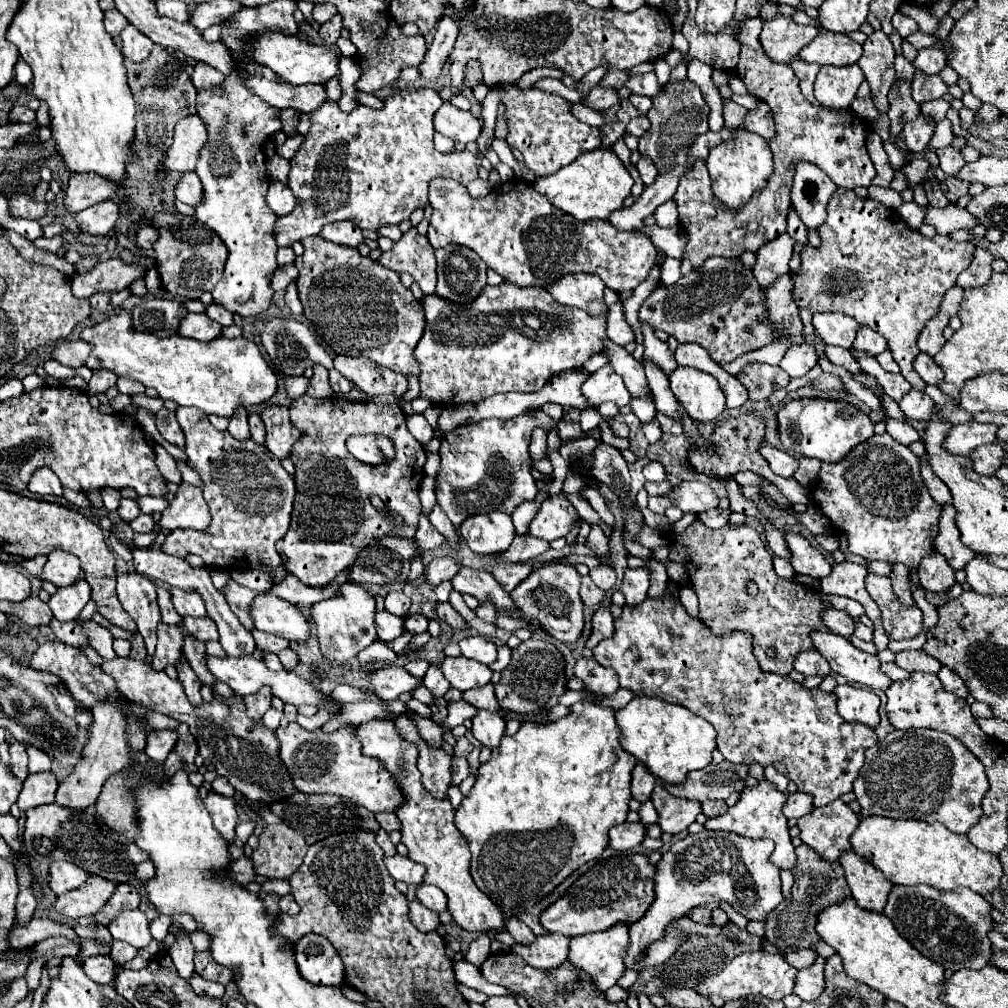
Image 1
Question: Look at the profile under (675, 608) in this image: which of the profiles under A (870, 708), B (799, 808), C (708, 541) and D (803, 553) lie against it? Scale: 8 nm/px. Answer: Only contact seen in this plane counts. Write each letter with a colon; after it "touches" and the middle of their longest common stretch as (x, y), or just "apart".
A: touches (845, 719)
B: touches (809, 794)
C: touches (753, 649)
D: apart

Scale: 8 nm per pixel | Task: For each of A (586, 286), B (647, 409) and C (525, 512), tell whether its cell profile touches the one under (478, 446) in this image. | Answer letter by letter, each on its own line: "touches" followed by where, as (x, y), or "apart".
A: apart
B: apart
C: touches (524, 501)

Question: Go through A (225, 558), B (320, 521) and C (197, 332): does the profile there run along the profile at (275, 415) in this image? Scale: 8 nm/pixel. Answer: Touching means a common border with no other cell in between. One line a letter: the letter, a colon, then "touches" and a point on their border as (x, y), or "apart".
A: touches (272, 452)
B: touches (294, 427)
C: apart

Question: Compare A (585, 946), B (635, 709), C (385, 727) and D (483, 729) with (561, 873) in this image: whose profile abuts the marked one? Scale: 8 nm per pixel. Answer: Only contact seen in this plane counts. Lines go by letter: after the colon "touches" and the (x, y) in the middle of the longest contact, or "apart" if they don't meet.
A: apart
B: touches (619, 741)
C: touches (469, 867)
D: touches (499, 743)

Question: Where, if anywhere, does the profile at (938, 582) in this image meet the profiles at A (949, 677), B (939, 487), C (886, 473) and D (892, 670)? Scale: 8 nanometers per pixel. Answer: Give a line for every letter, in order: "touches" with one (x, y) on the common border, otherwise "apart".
A: apart
B: apart
C: touches (923, 557)
D: apart

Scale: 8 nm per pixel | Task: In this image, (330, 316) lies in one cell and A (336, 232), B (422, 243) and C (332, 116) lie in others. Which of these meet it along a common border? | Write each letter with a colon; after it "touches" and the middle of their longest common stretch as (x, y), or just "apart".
A: touches (336, 243)
B: touches (387, 268)
C: touches (310, 235)

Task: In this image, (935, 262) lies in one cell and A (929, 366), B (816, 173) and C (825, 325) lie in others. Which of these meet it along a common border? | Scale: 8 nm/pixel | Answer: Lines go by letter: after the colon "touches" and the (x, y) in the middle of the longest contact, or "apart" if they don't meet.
A: touches (916, 370)
B: touches (826, 208)
C: touches (840, 313)

